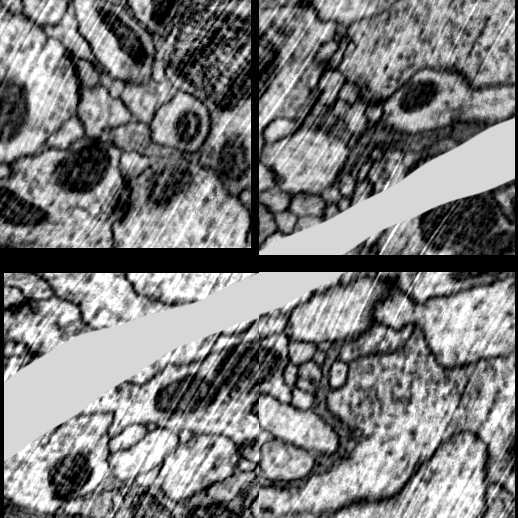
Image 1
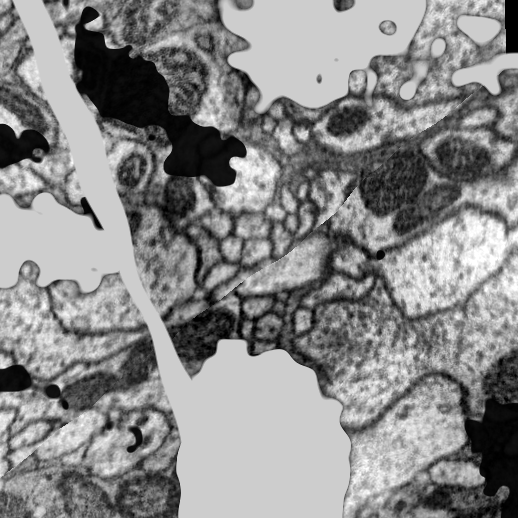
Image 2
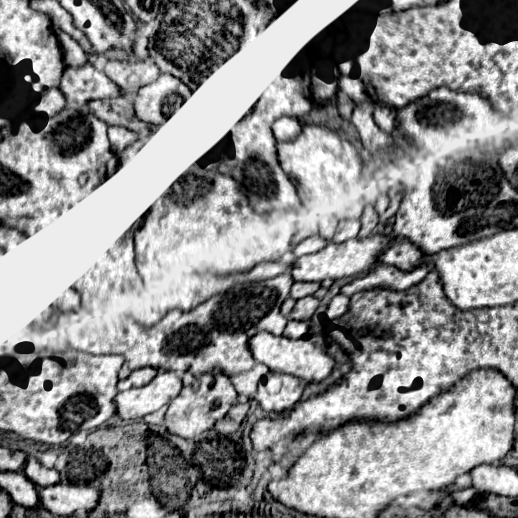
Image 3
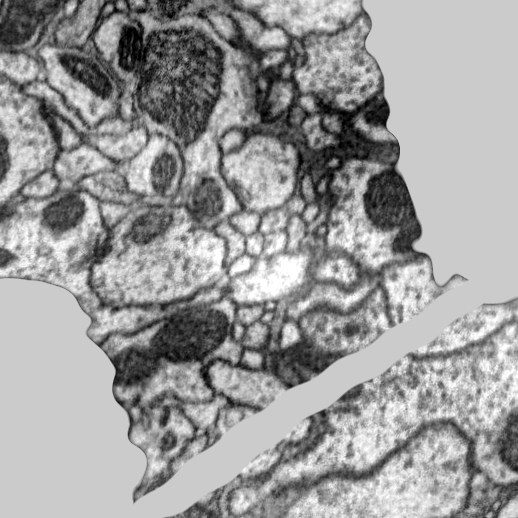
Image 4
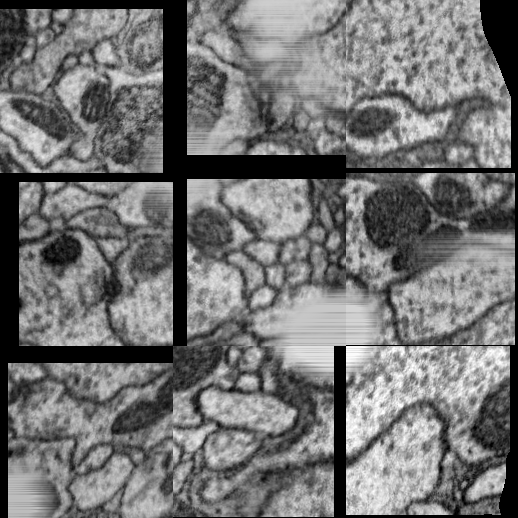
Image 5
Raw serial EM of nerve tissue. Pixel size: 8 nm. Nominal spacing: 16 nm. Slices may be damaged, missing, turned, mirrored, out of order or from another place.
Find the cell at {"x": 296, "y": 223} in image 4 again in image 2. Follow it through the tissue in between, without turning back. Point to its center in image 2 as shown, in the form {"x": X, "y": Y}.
{"x": 282, "y": 238}

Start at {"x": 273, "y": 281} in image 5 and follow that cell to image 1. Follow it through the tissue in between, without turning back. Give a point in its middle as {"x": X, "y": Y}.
{"x": 286, "y": 222}

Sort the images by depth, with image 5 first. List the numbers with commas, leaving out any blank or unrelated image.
5, 4, 3, 2, 1

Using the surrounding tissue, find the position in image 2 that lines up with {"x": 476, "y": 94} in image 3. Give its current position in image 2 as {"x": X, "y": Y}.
{"x": 380, "y": 94}

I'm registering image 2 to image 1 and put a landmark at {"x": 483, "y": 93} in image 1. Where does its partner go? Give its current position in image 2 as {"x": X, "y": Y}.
{"x": 413, "y": 113}

